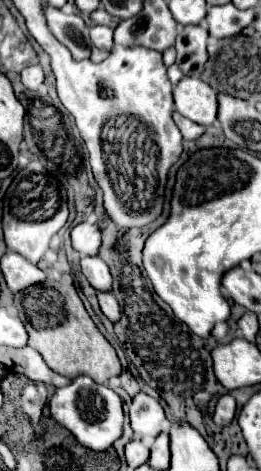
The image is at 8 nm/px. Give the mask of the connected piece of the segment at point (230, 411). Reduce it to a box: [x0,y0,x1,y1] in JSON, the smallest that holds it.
[214,394,236,426]

